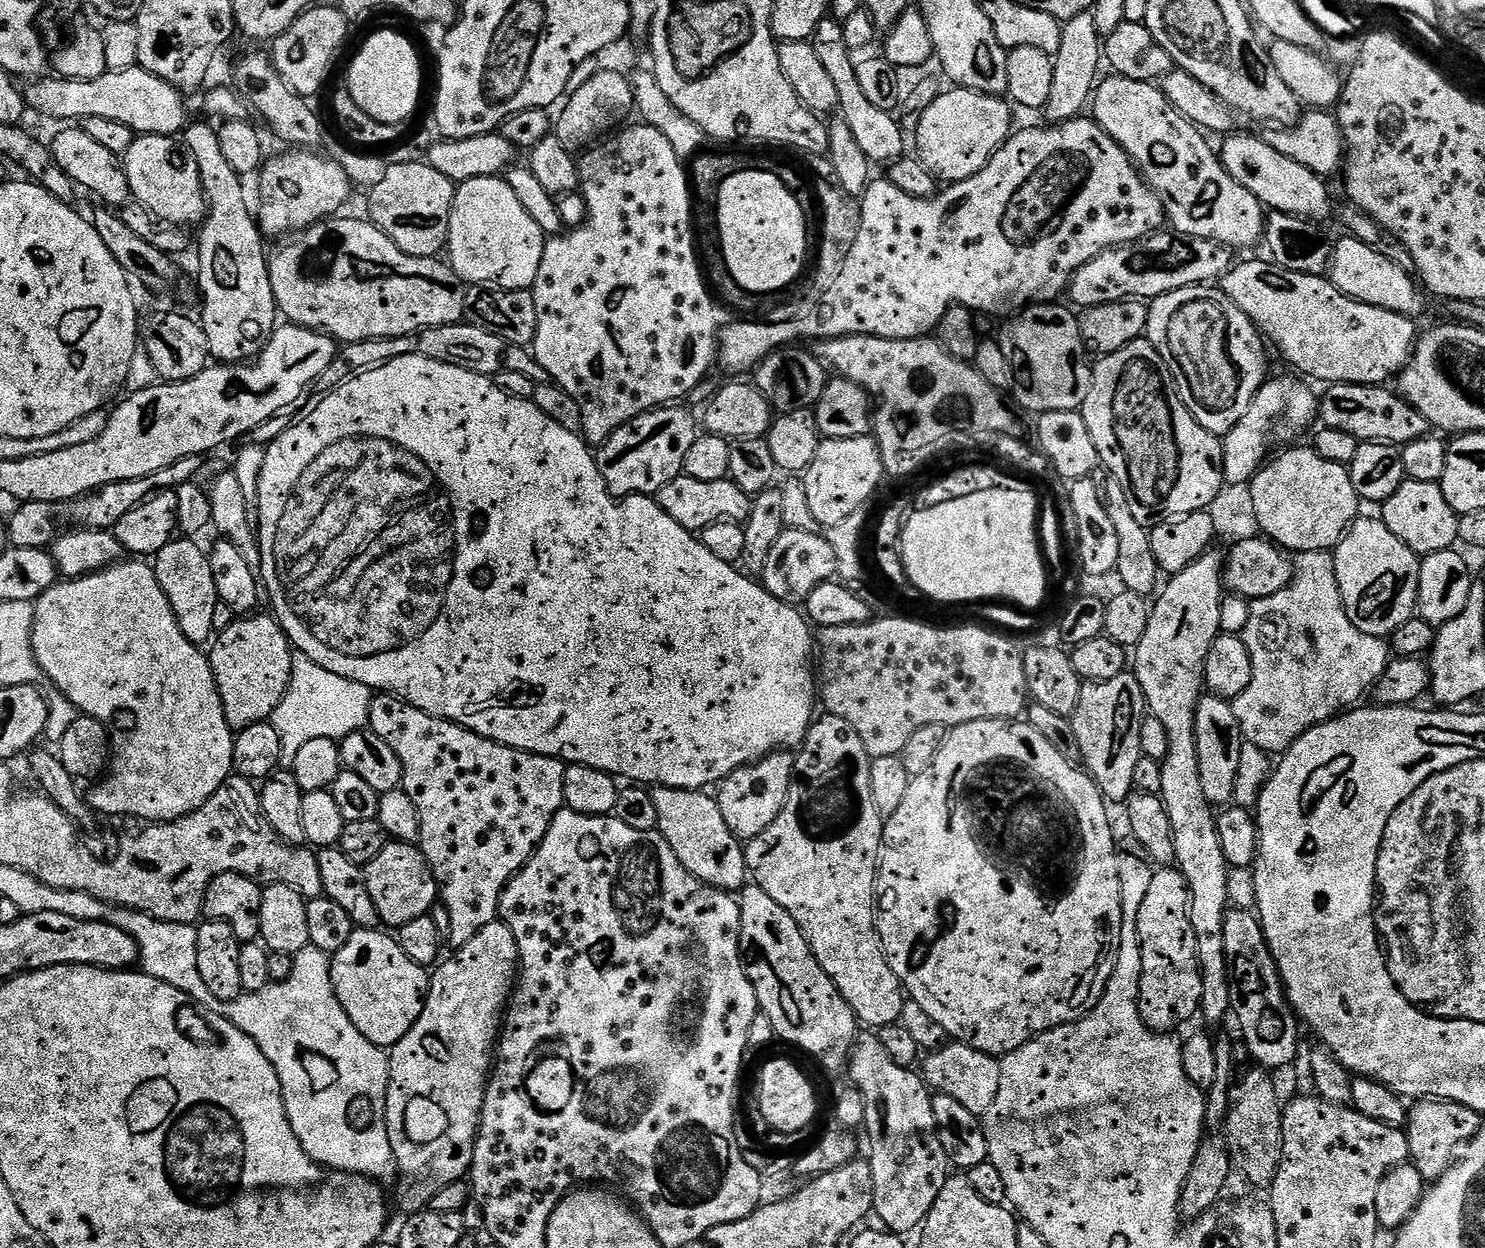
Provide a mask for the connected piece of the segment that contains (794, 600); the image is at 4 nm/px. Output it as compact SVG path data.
M785 528L775 540L774 548L766 558L766 566L760 580L768 593L779 601L793 606L805 603L819 585L831 581L837 575L837 560L834 548L821 533Z

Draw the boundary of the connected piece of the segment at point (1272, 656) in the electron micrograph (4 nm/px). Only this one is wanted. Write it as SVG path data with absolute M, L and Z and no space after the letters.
M1331 551L1299 553L1294 560L1292 581L1282 590L1278 590L1278 594L1270 594L1261 600L1253 600L1251 601L1251 605L1250 622L1246 622L1246 630L1242 634L1242 639L1248 648L1249 654L1252 656L1252 677L1250 678L1250 686L1246 686L1246 690L1242 690L1242 694L1236 697L1234 701L1237 722L1245 741L1254 743L1262 751L1269 754L1283 754L1287 752L1289 746L1295 740L1302 734L1306 734L1306 730L1310 730L1319 724L1324 724L1328 720L1331 720L1332 717L1339 716L1345 710L1359 705L1363 701L1360 699L1367 692L1369 695L1375 689L1376 683L1380 681L1382 674L1387 670L1390 659L1390 648L1381 637L1362 634L1362 630L1358 630L1358 626L1354 626L1354 622L1350 622L1350 614L1346 614L1346 606L1342 602L1342 594L1338 590L1336 558Z

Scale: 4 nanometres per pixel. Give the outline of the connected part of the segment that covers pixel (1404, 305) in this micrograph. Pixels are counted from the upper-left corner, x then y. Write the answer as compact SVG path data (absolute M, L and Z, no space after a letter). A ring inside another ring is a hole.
M1344 234L1340 241L1338 239L1335 241L1330 279L1332 285L1342 294L1363 304L1385 308L1409 318L1420 318L1424 312L1425 293L1414 279L1413 273L1398 266L1390 258L1378 254L1378 250L1366 246L1366 242L1351 234Z

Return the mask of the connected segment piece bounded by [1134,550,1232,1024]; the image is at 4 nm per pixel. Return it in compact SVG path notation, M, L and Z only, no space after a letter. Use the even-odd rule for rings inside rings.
M1209 550L1202 558L1198 558L1186 570L1171 577L1163 585L1162 591L1155 597L1151 605L1150 622L1146 626L1146 634L1142 634L1142 642L1134 649L1134 674L1142 686L1144 703L1147 711L1158 722L1162 722L1162 730L1166 730L1168 738L1168 753L1160 765L1162 770L1162 790L1160 801L1166 806L1166 814L1170 814L1170 830L1174 830L1175 867L1186 878L1190 902L1190 922L1194 926L1194 934L1198 942L1198 962L1202 974L1202 998L1200 999L1199 1015L1204 1016L1208 1024L1220 1024L1232 1010L1230 998L1230 978L1226 966L1226 934L1224 919L1230 907L1228 901L1228 875L1230 869L1226 862L1226 854L1222 854L1222 842L1218 842L1217 813L1210 802L1206 800L1201 787L1199 773L1198 746L1195 745L1195 712L1202 696L1205 695L1204 667L1206 654L1210 654L1210 646L1214 646L1216 637L1221 635L1220 619L1222 618L1222 602L1226 595L1222 583L1225 557Z

